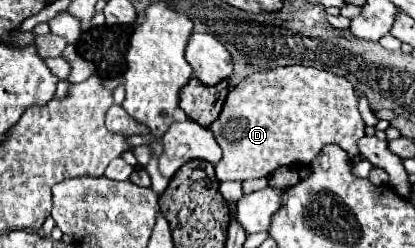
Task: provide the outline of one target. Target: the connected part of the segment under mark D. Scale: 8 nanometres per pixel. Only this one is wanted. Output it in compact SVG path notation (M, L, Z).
M291 65L277 67L265 73L253 73L249 79L243 79L225 99L219 119L211 125L215 141L223 149L223 159L217 163L215 173L219 181L245 181L271 175L277 167L303 167L309 165L327 143L335 143L347 151L349 159L359 155L357 141L365 135L365 123L357 109L357 95L347 83L345 77L337 77L329 71Z

